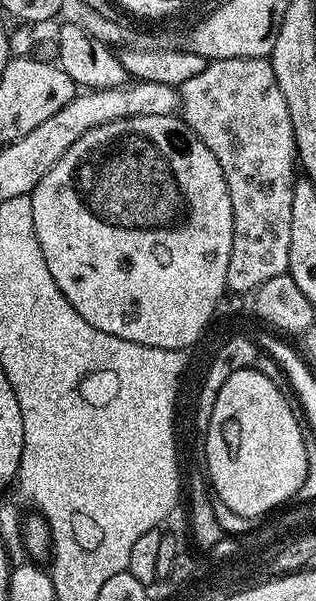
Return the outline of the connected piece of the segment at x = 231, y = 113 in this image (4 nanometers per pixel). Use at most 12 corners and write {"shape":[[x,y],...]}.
{"shape":[[270,60],[178,86],[233,203],[228,290],[287,272],[297,158]]}

